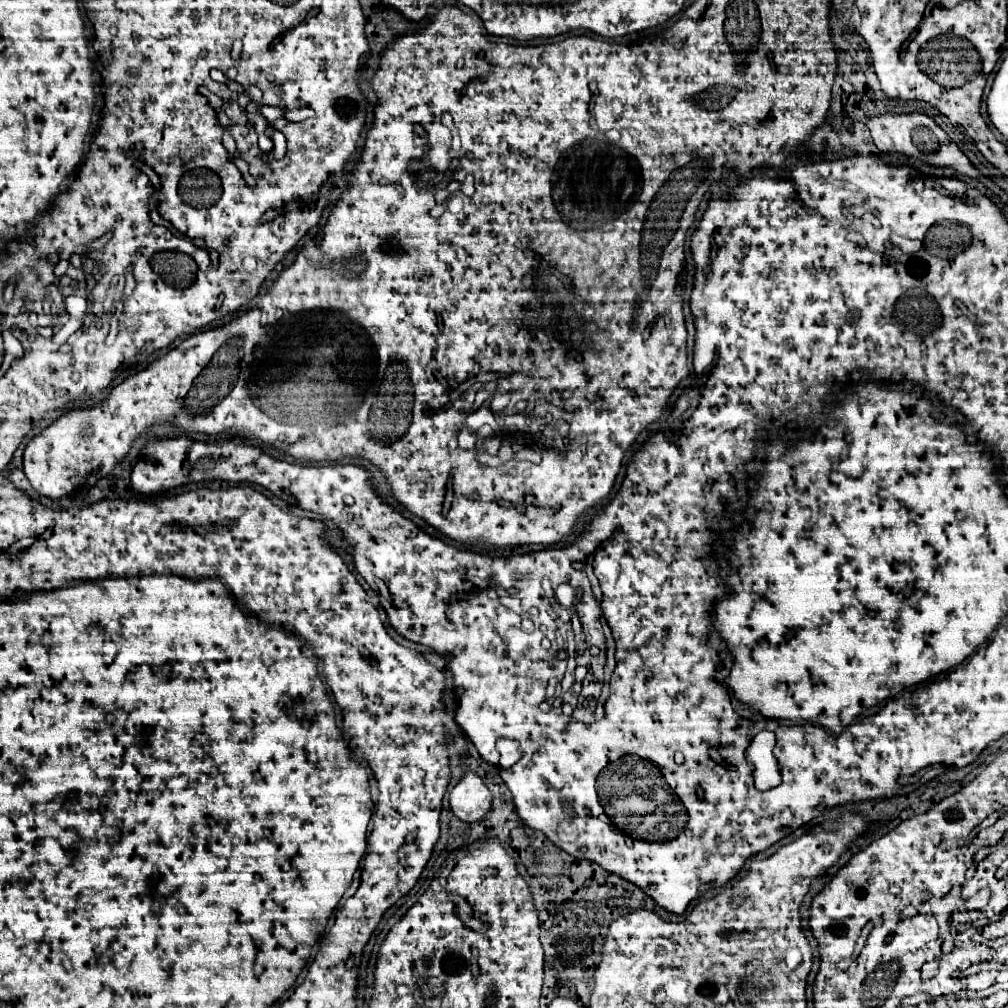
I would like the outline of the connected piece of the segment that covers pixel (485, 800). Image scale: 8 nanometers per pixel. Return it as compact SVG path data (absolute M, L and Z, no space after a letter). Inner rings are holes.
M466 772L450 794L450 808L462 822L484 822L492 810L492 794L476 774Z

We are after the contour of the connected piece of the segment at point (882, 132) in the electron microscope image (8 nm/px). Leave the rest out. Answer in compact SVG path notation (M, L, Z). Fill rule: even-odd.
M886 112L886 114L880 114L876 118L870 118L866 122L866 126L870 128L872 132L872 138L876 142L876 146L882 150L882 152L898 152L898 154L904 154L904 156L912 156L912 158L920 158L932 166L948 166L960 174L966 174L970 178L976 178L984 184L988 184L990 180L986 176L982 176L974 166L972 162L966 158L966 154L948 138L948 134L926 114L918 114L918 112L912 112L912 114L892 114L892 112Z

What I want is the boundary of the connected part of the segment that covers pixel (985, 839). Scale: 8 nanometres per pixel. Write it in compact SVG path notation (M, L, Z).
M992 827L982 829L977 838L972 842L975 847L994 846L1002 839L1002 833Z

